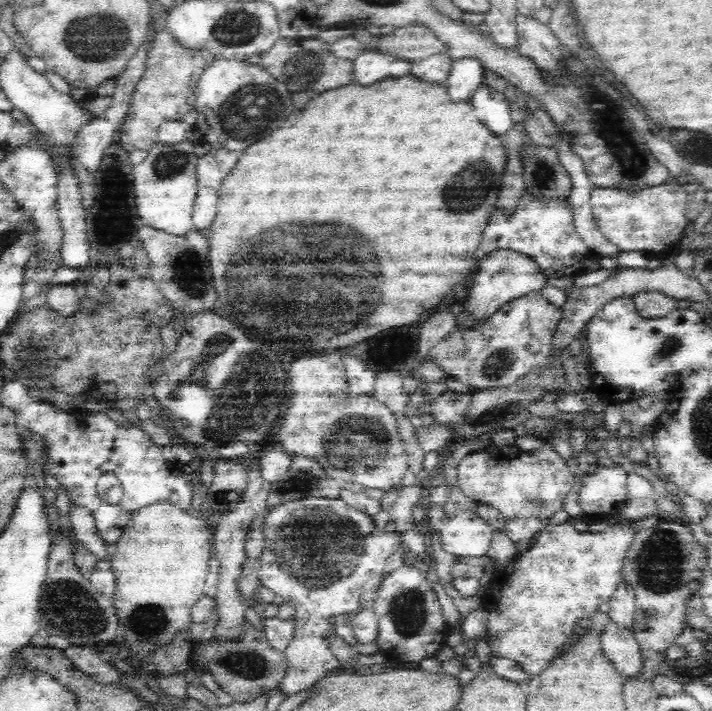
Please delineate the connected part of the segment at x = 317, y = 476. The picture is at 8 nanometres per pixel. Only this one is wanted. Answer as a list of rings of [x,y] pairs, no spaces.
[[[294,455],[285,480],[270,484],[268,508],[307,496],[340,498],[340,488],[344,484],[343,480],[334,480],[324,472],[316,459]]]

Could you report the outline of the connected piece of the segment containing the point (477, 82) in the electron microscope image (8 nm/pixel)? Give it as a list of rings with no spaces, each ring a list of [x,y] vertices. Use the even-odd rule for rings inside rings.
[[[464,57],[452,63],[444,85],[452,100],[471,100],[476,89],[484,84],[484,70],[477,59]]]

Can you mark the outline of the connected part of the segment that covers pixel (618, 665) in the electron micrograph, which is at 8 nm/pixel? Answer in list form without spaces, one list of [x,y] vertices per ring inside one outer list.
[[[610,621],[602,632],[601,646],[620,677],[636,679],[641,674],[643,659],[633,631],[622,629]]]

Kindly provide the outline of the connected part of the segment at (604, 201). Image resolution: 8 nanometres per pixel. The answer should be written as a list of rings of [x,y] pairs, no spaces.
[[[676,180],[654,185],[641,192],[596,187],[591,193],[589,204],[599,232],[622,252],[636,250],[650,256],[654,256],[655,252],[666,252],[684,238],[684,231],[690,224],[684,215],[689,206],[688,194]]]

